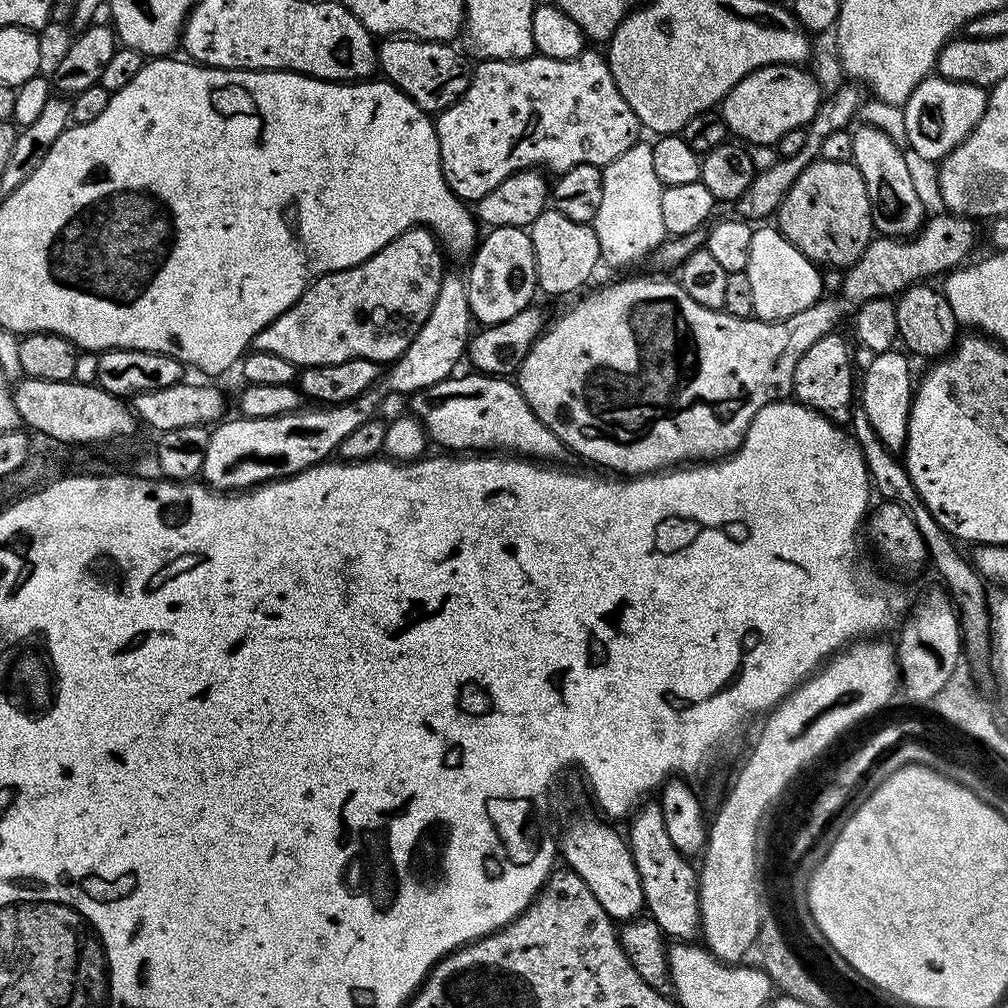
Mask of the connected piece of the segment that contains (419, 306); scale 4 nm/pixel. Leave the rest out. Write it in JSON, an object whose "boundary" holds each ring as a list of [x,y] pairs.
{"boundary":[[[408,228],[382,246],[382,250],[366,258],[366,262],[313,280],[294,306],[253,338],[251,347],[257,352],[278,354],[278,358],[286,358],[286,362],[296,365],[297,369],[334,366],[334,362],[350,362],[350,358],[366,358],[381,366],[391,365],[400,359],[406,346],[414,342],[418,330],[422,330],[426,318],[430,318],[430,310],[434,310],[446,274],[443,258],[441,245],[429,229]]]}

